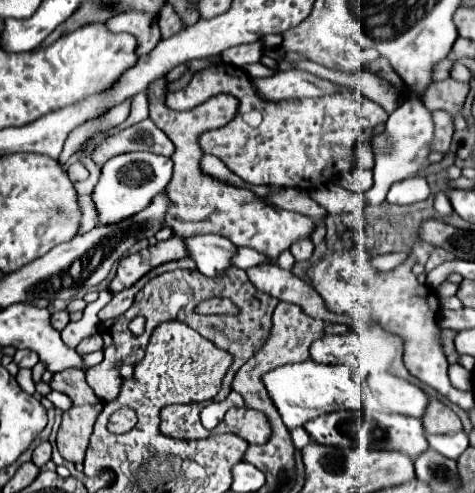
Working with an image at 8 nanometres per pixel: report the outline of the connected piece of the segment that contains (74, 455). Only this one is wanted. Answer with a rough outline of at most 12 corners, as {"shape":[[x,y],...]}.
{"shape":[[79,369],[55,373],[51,389],[73,401],[57,433],[65,461],[83,463],[103,401]]}

